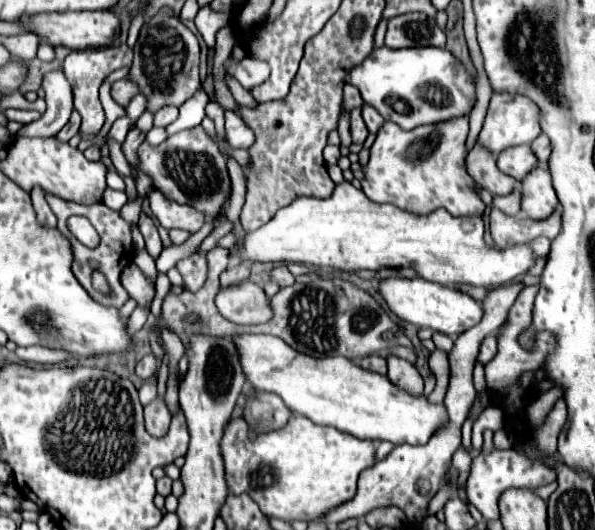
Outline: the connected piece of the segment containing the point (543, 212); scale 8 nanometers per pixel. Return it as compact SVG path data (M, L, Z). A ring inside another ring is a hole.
M542 166L526 176L522 182L522 212L530 220L548 218L558 206L558 198L550 180L550 172Z

